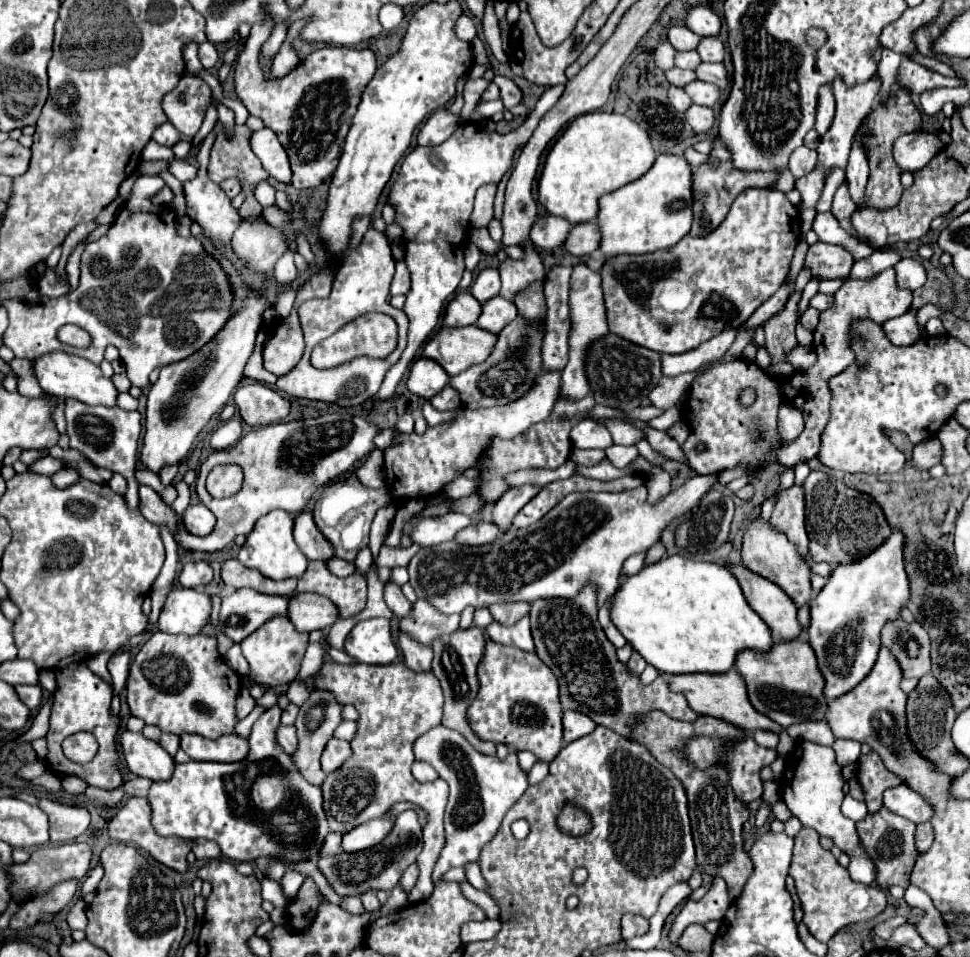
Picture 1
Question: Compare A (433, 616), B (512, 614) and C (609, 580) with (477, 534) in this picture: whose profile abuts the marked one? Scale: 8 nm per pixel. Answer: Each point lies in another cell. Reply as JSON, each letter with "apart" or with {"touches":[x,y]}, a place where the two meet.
{"A":"apart","B":"apart","C":{"touches":[478,545]}}

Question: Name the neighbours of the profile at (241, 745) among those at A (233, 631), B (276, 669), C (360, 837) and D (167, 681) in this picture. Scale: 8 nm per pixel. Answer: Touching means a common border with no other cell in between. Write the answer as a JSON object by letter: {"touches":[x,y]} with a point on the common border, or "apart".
{"A":"apart","B":"apart","C":"apart","D":{"touches":[206,737]}}

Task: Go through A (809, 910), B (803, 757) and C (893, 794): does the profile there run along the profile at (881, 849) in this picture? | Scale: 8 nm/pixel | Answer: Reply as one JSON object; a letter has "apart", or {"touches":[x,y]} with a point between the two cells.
{"A":{"touches":[880,887]},"B":{"touches":[866,853]},"C":{"touches":[899,815]}}

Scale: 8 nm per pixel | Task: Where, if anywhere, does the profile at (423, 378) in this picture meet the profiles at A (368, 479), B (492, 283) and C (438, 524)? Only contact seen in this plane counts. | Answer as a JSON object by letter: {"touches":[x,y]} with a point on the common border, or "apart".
{"A":"apart","B":"apart","C":"apart"}

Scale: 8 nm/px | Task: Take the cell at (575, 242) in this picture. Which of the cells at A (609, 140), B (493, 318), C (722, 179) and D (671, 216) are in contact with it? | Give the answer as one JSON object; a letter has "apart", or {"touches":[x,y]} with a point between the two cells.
{"A":{"touches":[583,221]},"B":"apart","C":"apart","D":{"touches":[600,233]}}

